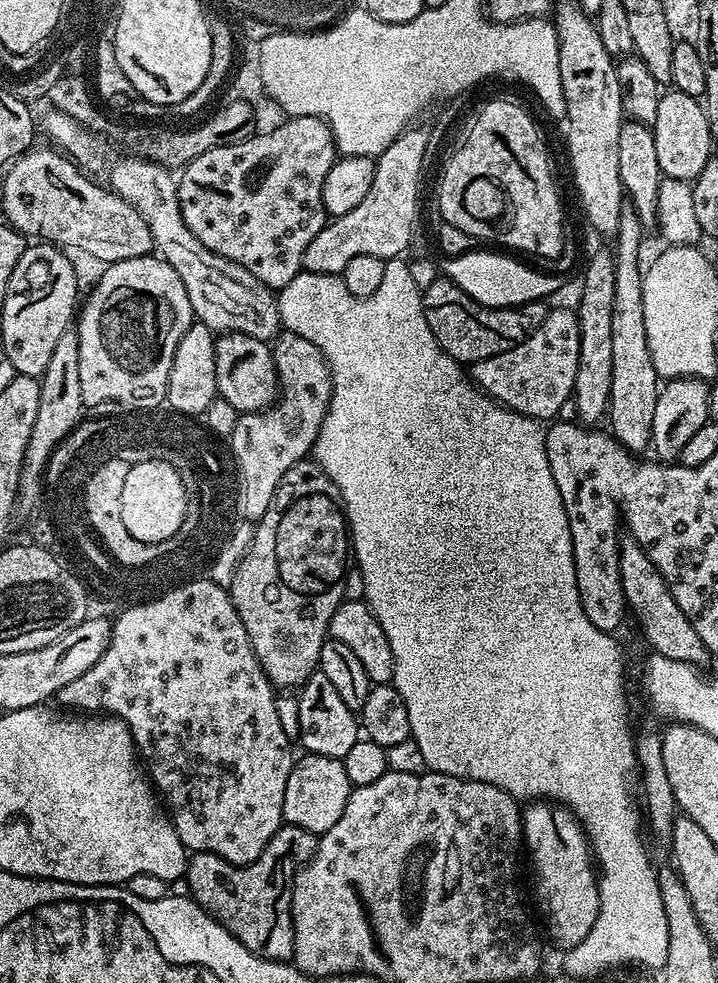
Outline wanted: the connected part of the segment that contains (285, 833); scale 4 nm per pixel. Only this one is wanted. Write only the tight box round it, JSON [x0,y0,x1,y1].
[186,824,317,962]

